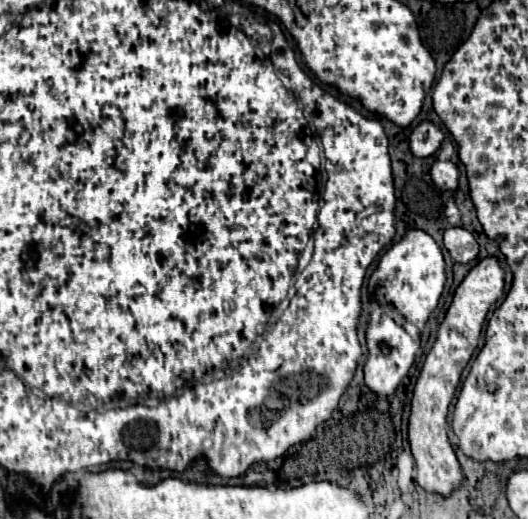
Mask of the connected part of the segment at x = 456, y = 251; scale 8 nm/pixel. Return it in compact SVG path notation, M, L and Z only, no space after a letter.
M448 227L444 231L444 247L456 263L468 263L478 255L478 243L474 235L462 227Z

